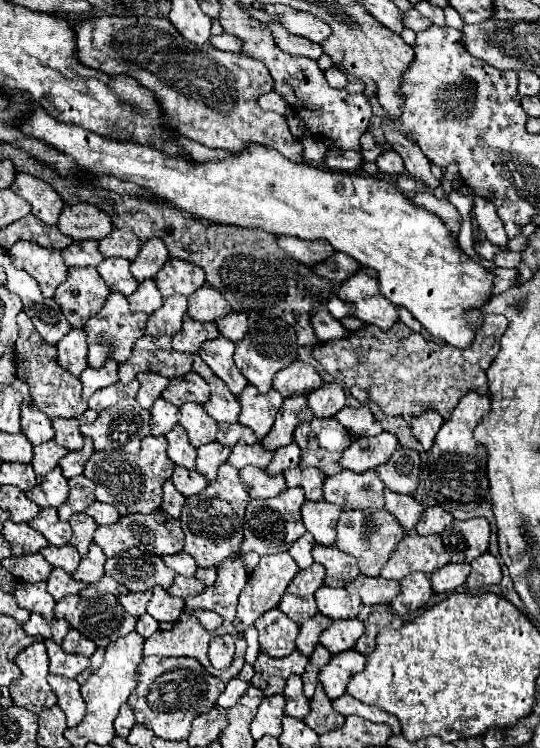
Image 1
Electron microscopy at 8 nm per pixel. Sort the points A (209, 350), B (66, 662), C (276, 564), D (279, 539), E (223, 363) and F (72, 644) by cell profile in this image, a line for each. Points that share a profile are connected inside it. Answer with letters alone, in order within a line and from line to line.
A E
B
C
D
F

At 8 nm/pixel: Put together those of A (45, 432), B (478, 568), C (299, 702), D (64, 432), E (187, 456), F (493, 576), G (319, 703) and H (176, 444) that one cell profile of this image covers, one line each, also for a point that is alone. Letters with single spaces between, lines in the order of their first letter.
A
B F
C
D
E H
G

